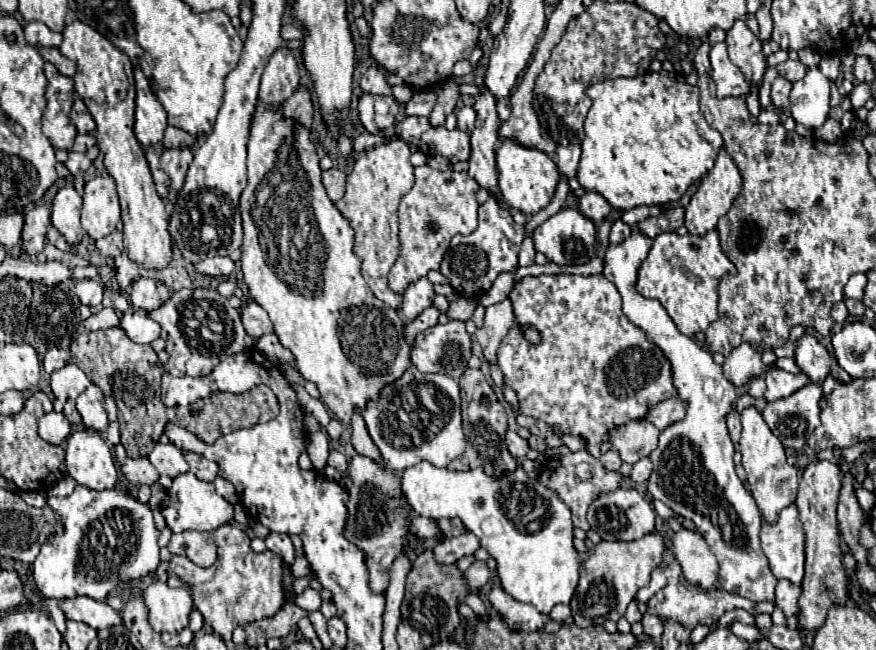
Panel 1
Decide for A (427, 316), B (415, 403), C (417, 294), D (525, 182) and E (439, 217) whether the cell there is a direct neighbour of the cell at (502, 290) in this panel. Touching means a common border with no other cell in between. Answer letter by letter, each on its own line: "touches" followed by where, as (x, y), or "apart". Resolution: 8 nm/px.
A: apart
B: apart
C: apart
D: apart
E: apart

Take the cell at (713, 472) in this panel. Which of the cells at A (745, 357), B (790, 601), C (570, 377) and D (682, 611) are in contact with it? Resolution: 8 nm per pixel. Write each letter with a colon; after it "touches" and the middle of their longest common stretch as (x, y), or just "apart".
A: touches (726, 378)
B: touches (774, 591)
C: touches (642, 330)
D: touches (737, 594)

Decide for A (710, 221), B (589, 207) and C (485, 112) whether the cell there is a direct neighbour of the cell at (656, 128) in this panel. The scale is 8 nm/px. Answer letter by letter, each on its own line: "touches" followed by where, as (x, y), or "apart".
A: touches (714, 162)
B: touches (603, 197)
C: apart

